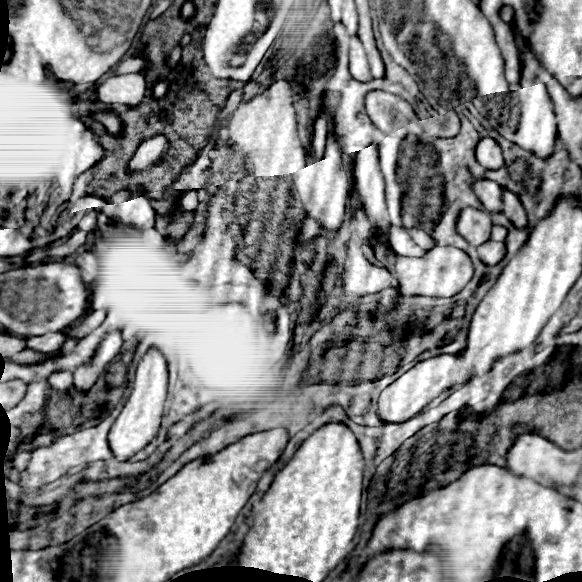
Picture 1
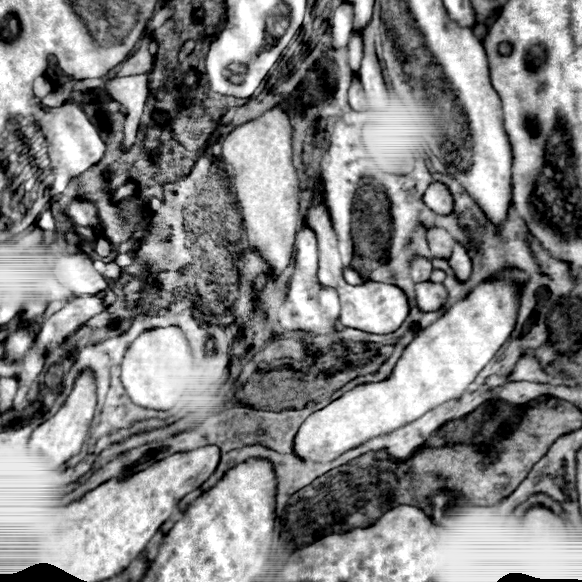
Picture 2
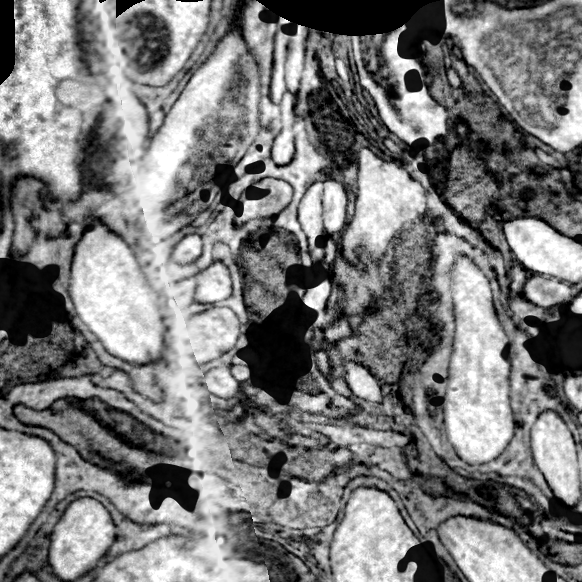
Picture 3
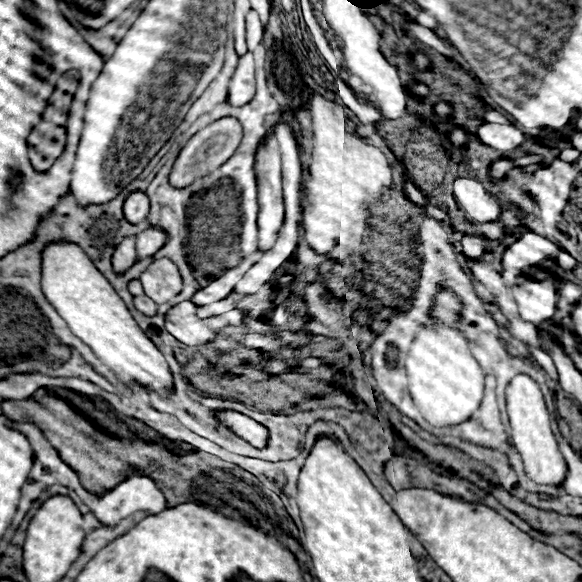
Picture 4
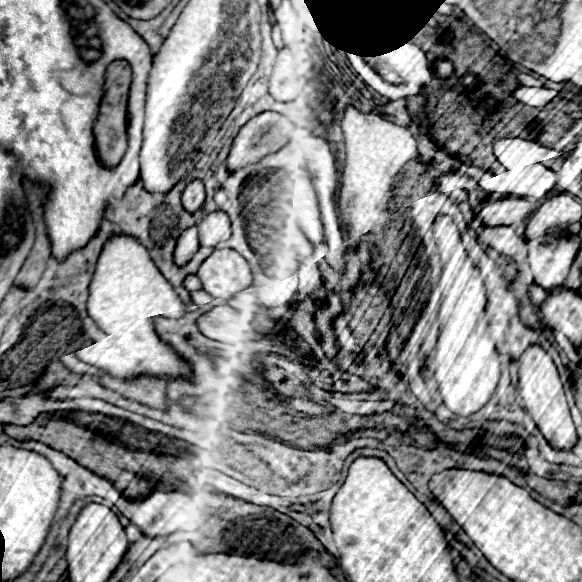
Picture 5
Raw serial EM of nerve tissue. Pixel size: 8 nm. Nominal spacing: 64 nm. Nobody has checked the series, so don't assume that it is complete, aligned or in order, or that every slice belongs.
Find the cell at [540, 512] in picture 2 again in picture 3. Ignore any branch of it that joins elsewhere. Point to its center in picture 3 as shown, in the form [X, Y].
[82, 536]

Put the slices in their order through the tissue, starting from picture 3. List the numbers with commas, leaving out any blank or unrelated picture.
3, 5, 4, 1, 2

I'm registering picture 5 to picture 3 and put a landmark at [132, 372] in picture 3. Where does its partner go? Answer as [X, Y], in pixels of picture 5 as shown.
[113, 373]

